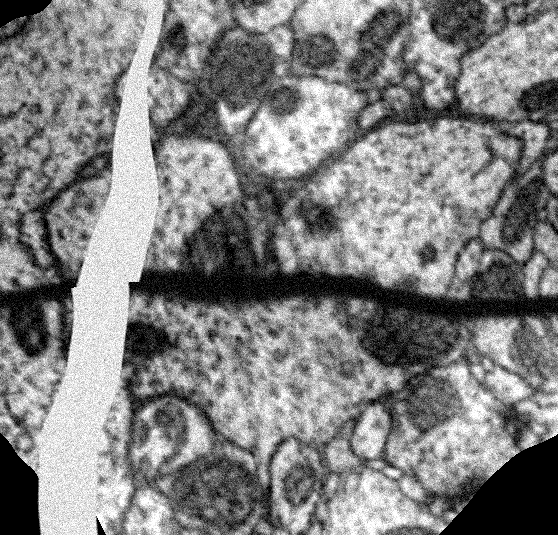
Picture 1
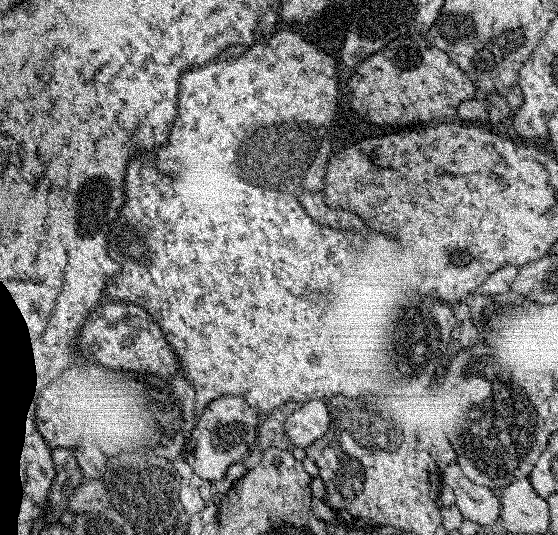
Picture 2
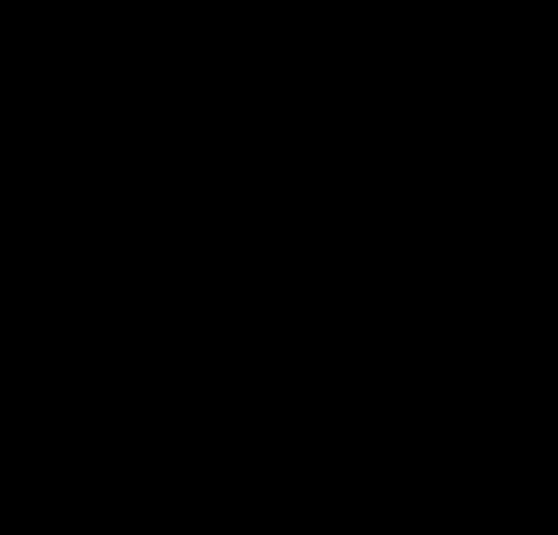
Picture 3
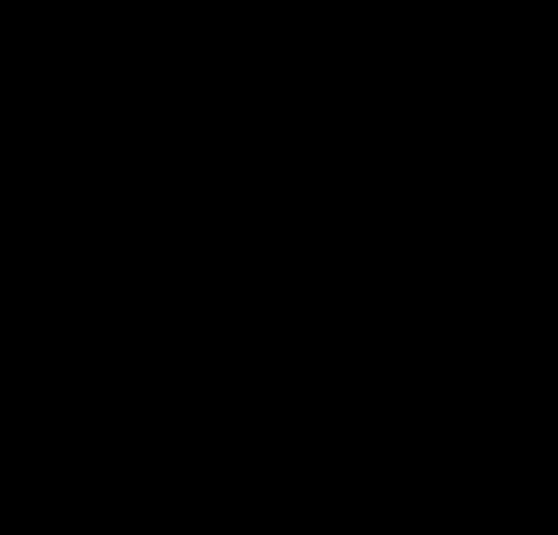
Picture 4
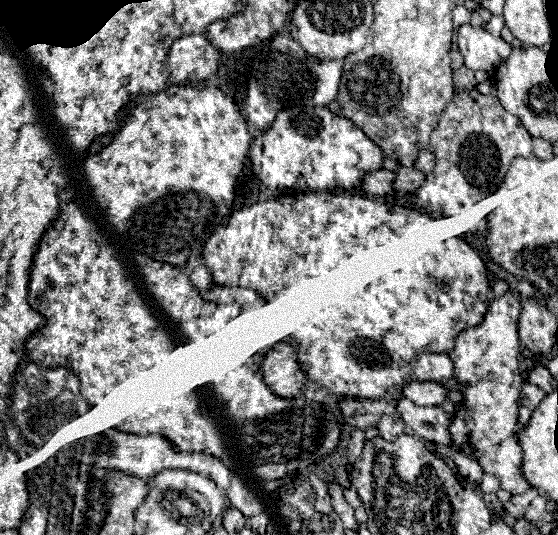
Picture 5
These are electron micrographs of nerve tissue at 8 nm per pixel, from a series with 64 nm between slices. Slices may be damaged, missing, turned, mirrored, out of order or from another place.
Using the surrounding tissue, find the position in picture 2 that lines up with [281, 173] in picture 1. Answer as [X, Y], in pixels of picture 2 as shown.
[368, 119]

